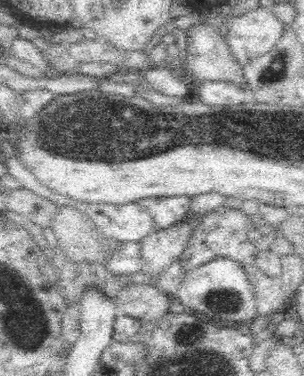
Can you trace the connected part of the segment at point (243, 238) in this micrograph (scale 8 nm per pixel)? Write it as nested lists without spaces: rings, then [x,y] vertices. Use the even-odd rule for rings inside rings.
[[[219,206],[216,210],[198,216],[194,222],[194,232],[180,255],[181,267],[186,271],[198,268],[216,258],[230,258],[240,264],[254,262],[254,245],[248,241],[248,233],[253,230],[253,222],[241,209]]]

